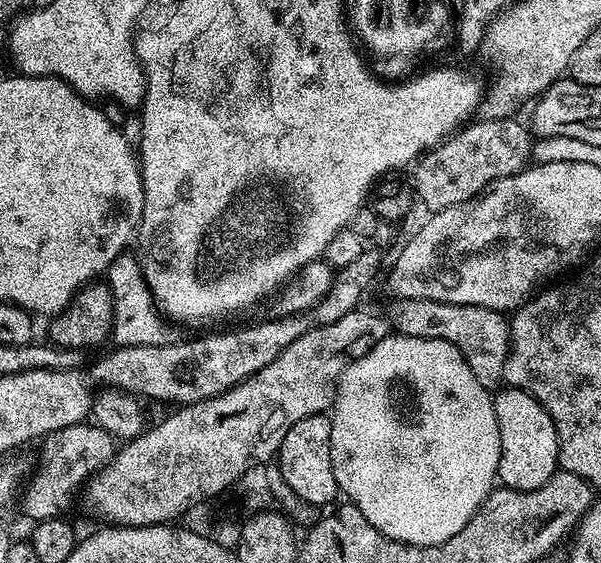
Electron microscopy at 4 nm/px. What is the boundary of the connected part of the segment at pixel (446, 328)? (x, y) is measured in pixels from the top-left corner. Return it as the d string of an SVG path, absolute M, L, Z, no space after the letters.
M397 301L395 307L397 310L391 313L391 321L398 334L450 341L465 356L475 379L479 379L482 387L493 391L502 384L510 342L509 321L504 312L487 307L452 305L438 301Z

